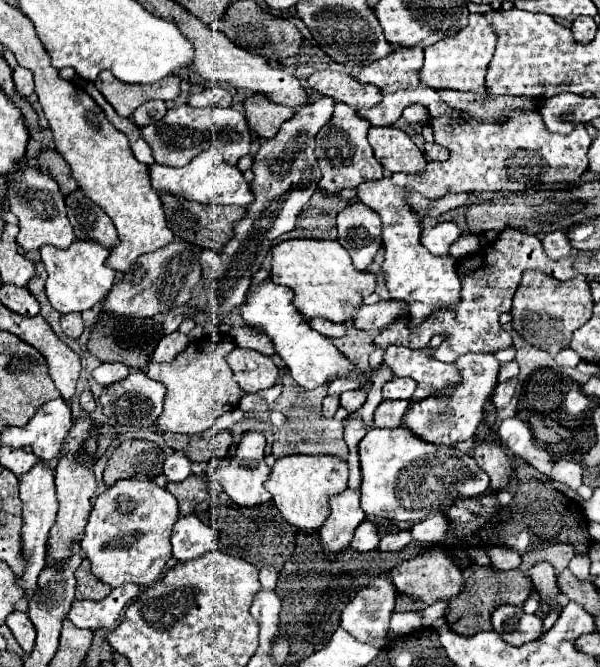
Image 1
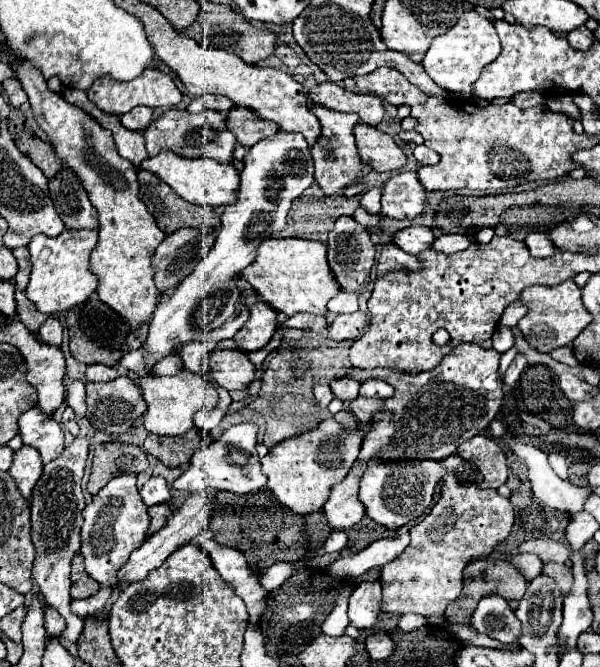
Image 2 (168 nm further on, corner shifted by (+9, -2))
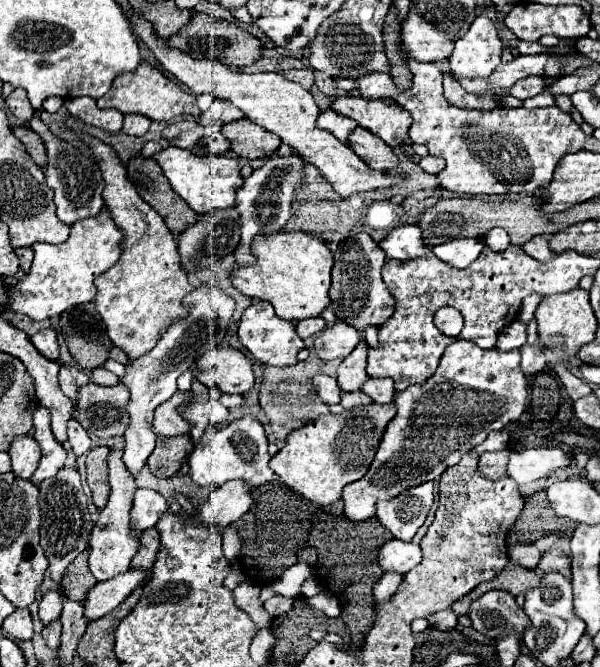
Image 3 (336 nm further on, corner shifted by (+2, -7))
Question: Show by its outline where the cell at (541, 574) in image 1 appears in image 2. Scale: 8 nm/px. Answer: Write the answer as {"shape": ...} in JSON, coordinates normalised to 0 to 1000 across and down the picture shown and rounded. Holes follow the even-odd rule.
{"shape":[[[865,831],[865,834],[855,834],[852,846],[875,864],[878,873],[892,870],[902,861],[902,852],[905,852],[905,843],[892,831]]]}

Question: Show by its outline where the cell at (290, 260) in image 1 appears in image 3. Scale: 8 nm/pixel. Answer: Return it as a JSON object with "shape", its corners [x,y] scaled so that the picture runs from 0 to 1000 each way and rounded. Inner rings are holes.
{"shape":[[[460,346],[457,352],[427,352],[417,373],[427,391],[383,409],[387,427],[403,442],[453,454],[463,475],[490,484],[510,475],[530,475],[547,460],[553,379],[537,358],[507,346]]]}

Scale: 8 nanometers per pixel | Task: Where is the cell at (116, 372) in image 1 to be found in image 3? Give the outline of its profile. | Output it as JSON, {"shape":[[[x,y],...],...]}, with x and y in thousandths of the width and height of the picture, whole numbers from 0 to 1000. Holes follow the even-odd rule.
{"shape":[[[160,550],[160,553],[153,556],[153,571],[163,574],[163,577],[193,577],[200,568],[197,568],[190,559],[183,559],[180,553]]]}

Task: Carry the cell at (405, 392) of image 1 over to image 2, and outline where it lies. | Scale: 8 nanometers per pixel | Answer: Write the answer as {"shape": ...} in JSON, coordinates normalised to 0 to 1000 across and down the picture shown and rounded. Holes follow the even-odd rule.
{"shape":[[[615,570],[615,573],[605,573],[602,576],[602,585],[598,585],[602,594],[612,594],[612,597],[635,597],[635,600],[645,600],[658,591],[658,582],[638,570]]]}

